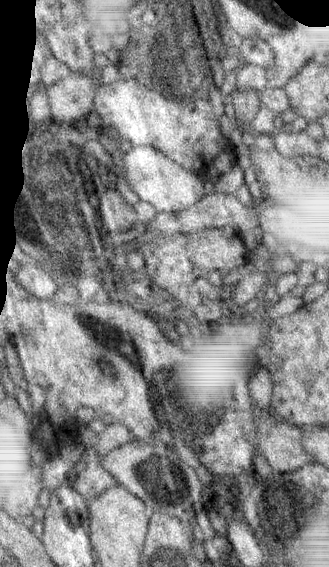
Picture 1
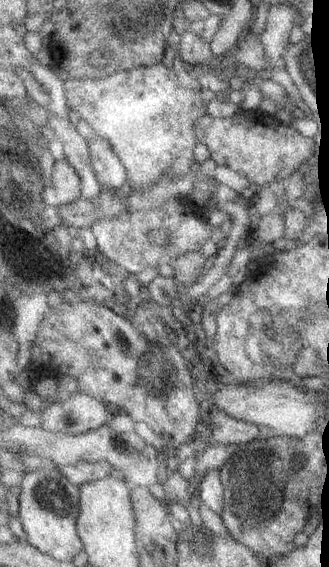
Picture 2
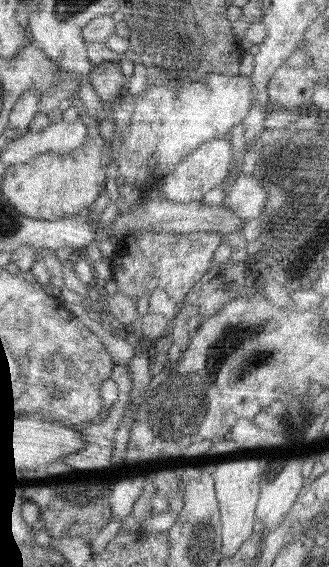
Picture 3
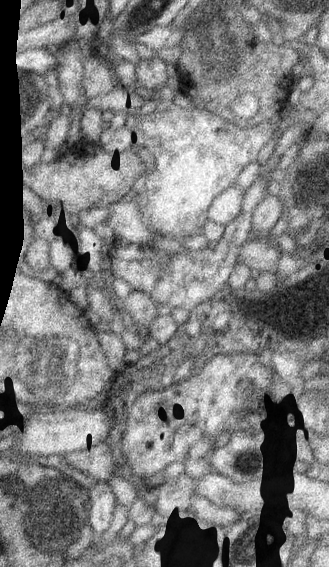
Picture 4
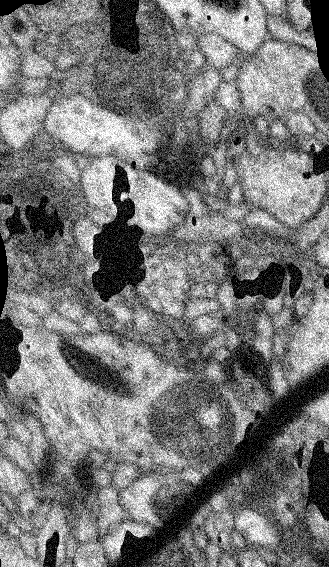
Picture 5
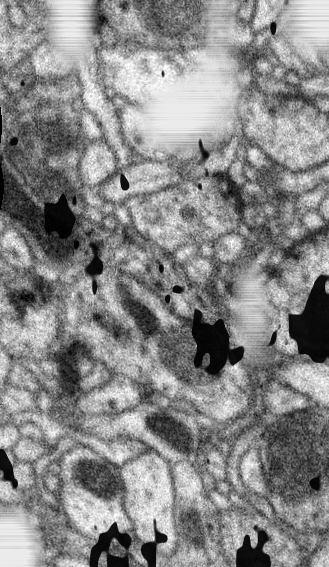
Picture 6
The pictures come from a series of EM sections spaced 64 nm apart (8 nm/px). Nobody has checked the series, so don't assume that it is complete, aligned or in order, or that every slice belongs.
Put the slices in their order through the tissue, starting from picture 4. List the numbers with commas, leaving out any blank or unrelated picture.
4, 2, 6, 3, 1, 5

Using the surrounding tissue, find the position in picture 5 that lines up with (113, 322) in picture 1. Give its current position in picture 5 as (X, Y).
(106, 356)

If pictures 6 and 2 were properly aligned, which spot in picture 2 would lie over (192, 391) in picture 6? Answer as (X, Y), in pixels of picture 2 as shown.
(153, 412)

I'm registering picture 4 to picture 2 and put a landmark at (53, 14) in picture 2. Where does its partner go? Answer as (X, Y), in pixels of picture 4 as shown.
(292, 53)

